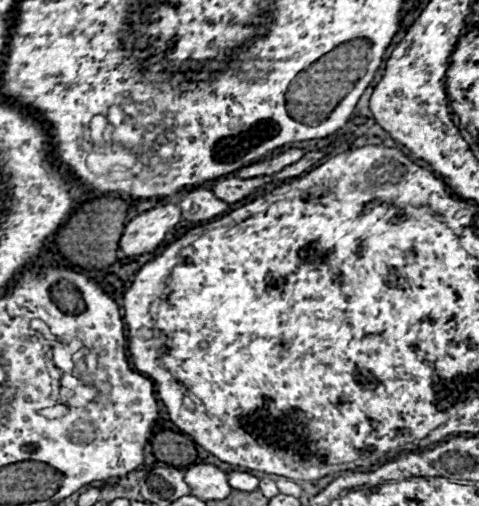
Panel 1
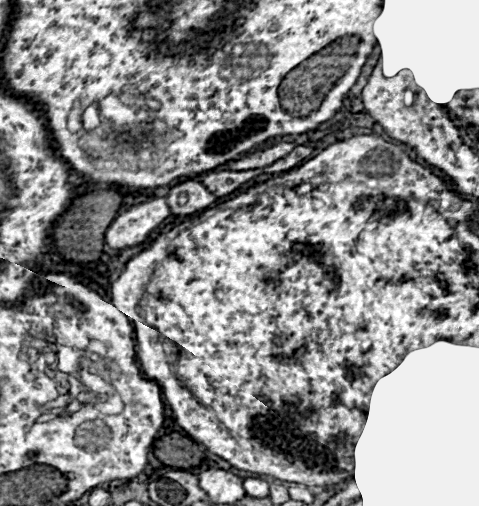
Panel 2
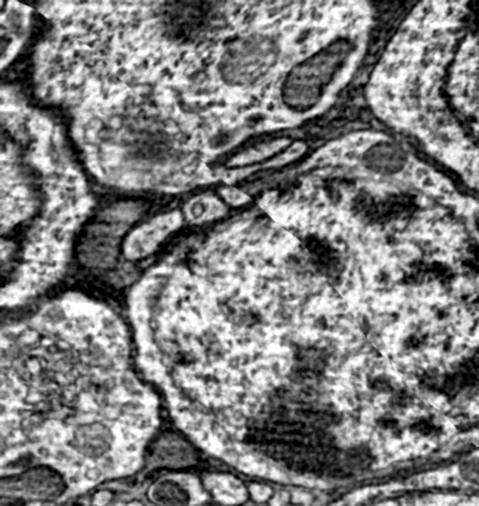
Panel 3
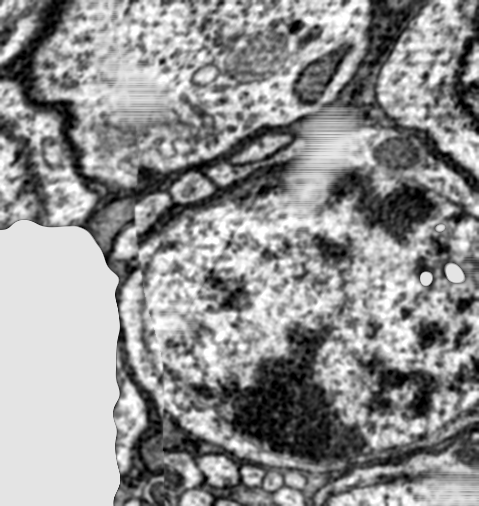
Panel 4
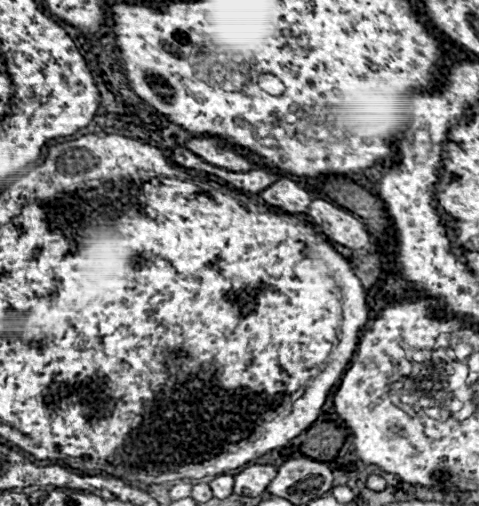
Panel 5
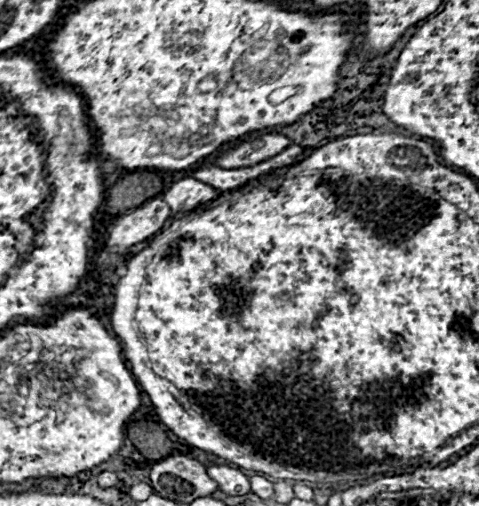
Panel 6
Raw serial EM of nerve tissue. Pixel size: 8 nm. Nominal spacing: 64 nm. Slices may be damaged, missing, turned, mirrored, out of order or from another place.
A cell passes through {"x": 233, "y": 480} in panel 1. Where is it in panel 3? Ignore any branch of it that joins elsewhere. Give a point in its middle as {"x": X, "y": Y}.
{"x": 260, "y": 493}

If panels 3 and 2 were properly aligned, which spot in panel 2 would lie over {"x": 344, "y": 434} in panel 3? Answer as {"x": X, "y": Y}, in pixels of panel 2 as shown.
{"x": 327, "y": 421}

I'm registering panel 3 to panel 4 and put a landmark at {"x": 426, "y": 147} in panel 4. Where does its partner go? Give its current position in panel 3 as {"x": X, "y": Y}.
{"x": 419, "y": 149}

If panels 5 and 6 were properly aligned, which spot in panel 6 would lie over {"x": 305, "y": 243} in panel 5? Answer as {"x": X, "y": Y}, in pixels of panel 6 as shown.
{"x": 173, "y": 243}

